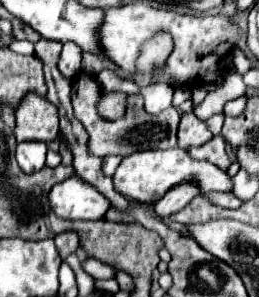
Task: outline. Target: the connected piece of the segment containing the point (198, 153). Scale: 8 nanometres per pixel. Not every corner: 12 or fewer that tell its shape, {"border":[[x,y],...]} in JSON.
{"border":[[214,136],[202,146],[192,146],[194,160],[208,160],[220,170],[230,166],[226,142]]}

